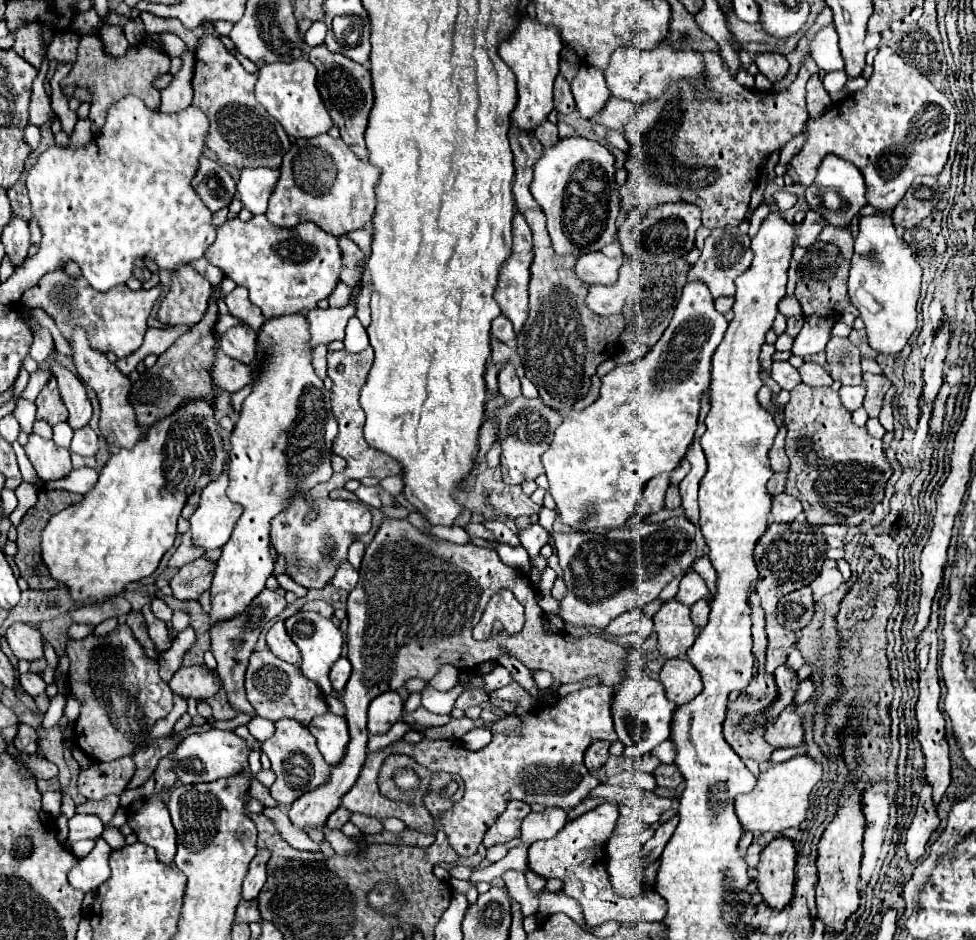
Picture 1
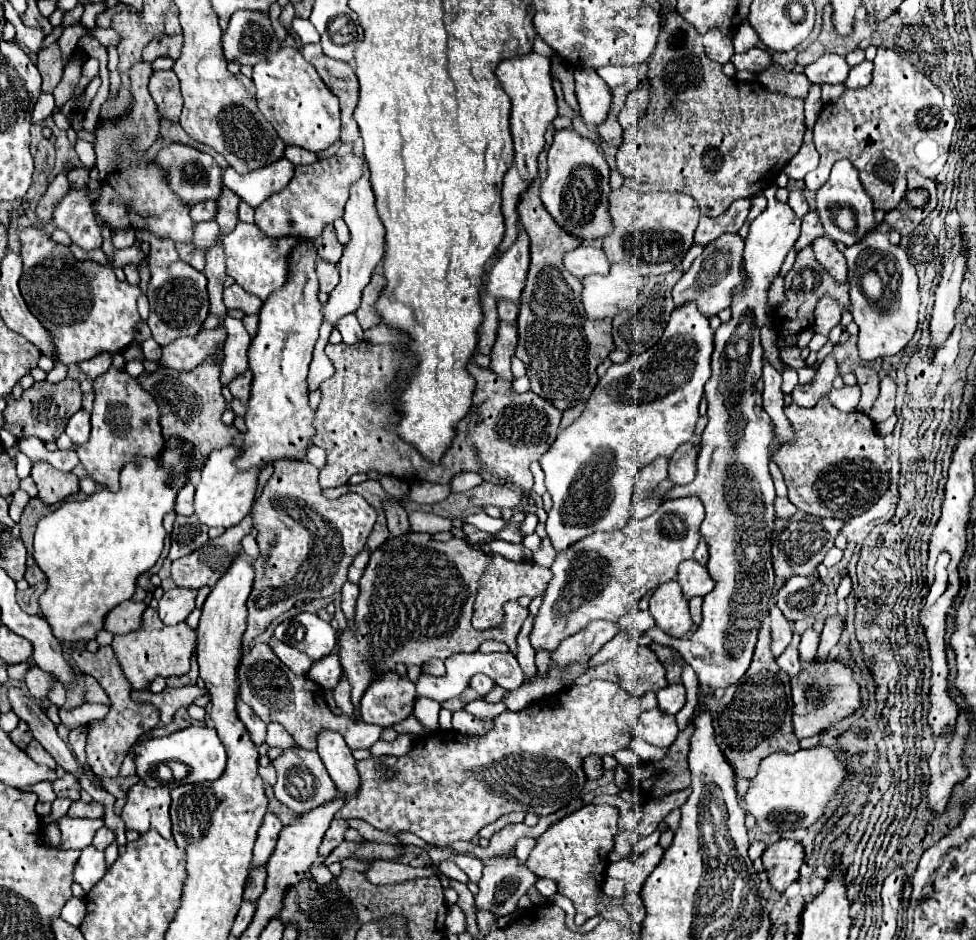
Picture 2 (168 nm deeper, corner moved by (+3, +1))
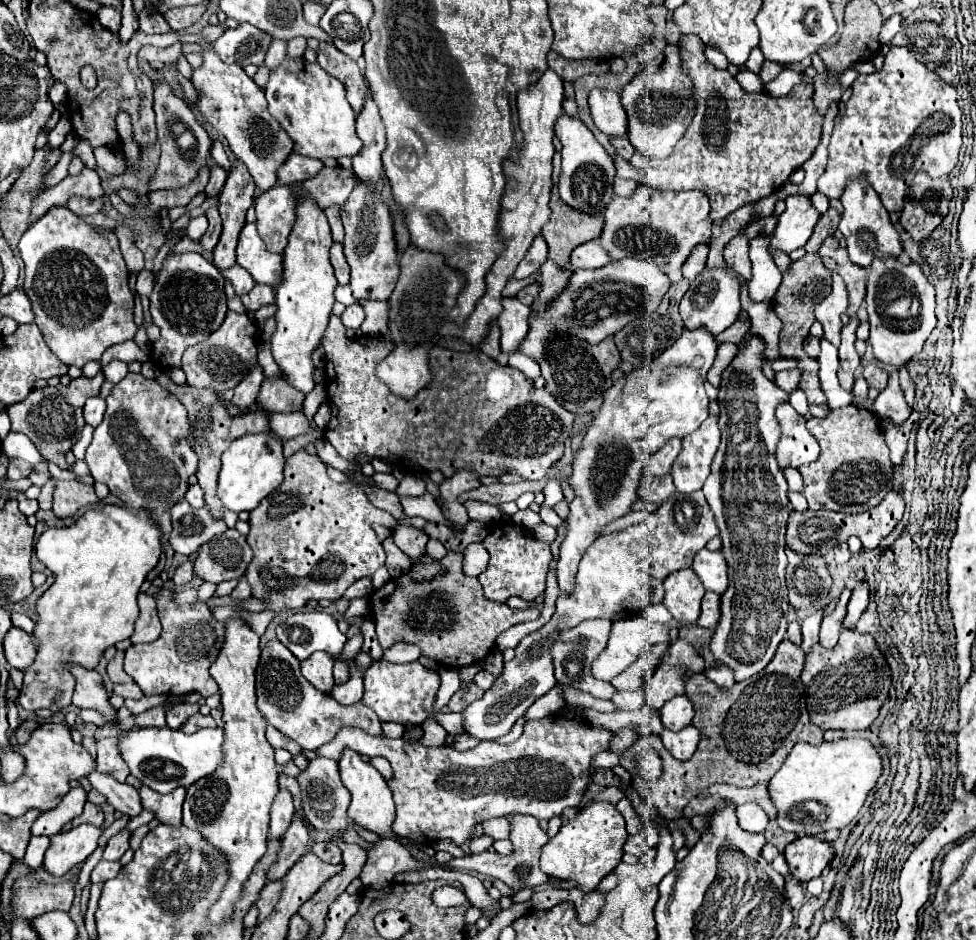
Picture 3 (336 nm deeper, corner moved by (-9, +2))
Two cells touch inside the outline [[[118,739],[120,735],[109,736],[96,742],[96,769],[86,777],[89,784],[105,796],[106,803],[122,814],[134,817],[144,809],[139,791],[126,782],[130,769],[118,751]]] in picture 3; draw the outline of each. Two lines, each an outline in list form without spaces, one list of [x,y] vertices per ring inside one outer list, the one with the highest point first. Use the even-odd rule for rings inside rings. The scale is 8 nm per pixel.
[[[120,735],[109,736],[96,742],[96,770],[111,774],[118,782],[126,782],[130,769],[118,751],[118,739]]]
[[[96,769],[86,777],[89,784],[105,796],[106,803],[113,806],[115,810],[122,812],[122,814],[134,817],[144,810],[141,805],[139,791],[133,788],[131,784],[118,782],[111,774]]]

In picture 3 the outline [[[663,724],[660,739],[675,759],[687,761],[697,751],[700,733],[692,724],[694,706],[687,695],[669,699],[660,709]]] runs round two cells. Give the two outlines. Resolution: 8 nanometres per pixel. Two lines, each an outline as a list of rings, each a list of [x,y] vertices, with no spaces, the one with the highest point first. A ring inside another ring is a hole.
[[[687,695],[673,697],[661,707],[660,718],[665,729],[678,732],[692,723],[694,706]]]
[[[692,723],[678,732],[663,727],[660,737],[664,747],[675,759],[680,761],[687,761],[687,759],[692,758],[700,741],[700,733]]]

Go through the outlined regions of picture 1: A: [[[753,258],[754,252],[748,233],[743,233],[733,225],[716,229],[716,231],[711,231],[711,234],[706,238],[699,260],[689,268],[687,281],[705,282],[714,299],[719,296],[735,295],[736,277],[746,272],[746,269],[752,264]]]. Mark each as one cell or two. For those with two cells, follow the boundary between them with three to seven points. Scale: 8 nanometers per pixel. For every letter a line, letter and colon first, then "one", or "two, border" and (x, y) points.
A: one

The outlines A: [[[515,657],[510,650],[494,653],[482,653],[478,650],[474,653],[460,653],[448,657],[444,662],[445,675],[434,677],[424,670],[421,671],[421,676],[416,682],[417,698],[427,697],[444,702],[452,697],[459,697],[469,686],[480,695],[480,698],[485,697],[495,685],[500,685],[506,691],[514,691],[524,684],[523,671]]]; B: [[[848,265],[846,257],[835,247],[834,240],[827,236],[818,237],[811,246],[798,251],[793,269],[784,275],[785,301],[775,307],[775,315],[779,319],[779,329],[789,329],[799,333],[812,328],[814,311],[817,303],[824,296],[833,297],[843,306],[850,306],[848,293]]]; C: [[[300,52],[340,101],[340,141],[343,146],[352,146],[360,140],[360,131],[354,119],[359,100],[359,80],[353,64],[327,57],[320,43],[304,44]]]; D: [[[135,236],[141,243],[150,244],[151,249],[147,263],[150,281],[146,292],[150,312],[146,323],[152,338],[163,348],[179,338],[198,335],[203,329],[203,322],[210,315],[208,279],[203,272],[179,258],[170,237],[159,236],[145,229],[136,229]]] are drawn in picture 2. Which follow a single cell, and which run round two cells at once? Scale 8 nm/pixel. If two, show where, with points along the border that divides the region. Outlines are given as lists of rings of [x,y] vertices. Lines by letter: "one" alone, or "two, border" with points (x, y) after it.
A: two, border (496, 684), (486, 674), (477, 672), (468, 681), (470, 685)
B: two, border (810, 246), (816, 260), (835, 282), (847, 282)
C: one
D: one

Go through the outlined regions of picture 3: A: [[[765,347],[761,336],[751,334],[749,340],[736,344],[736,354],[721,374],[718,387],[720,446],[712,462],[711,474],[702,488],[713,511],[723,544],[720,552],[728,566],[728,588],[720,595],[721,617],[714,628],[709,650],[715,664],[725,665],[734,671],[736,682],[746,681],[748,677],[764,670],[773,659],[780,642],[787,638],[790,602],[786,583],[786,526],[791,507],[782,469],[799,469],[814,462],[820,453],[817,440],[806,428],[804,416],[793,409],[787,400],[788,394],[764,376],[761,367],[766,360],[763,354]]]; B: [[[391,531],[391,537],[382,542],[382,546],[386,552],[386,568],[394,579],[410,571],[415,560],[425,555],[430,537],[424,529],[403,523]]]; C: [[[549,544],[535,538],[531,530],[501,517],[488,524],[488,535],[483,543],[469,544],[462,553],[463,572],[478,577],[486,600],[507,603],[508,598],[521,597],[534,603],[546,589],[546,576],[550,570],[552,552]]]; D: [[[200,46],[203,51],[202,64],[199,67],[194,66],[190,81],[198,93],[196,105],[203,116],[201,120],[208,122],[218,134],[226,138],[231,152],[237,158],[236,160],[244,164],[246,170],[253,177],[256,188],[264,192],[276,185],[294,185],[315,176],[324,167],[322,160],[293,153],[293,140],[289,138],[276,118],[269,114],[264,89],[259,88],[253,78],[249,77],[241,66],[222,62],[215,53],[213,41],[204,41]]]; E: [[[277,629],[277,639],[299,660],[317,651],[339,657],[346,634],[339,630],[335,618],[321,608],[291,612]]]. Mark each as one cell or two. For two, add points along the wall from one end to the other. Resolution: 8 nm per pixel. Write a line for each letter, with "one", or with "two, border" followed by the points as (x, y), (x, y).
A: two, border (786, 400), (775, 409), (781, 433), (775, 457), (781, 469)
B: two, border (391, 536), (392, 541), (413, 562)
C: two, border (482, 543), (489, 557), (485, 568), (478, 577)
D: two, border (292, 152), (276, 170), (276, 184)
E: one

